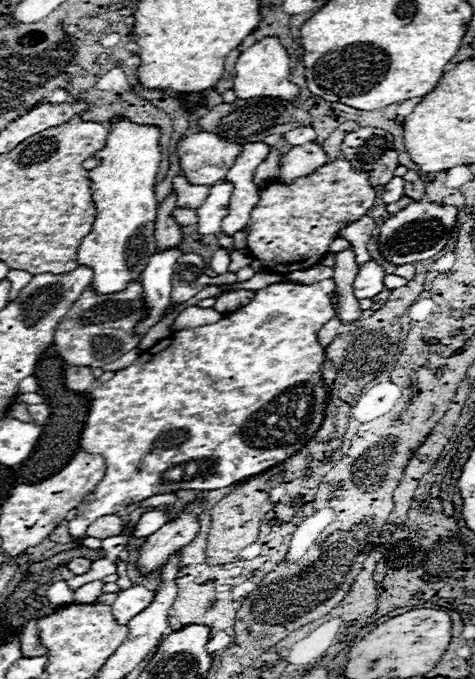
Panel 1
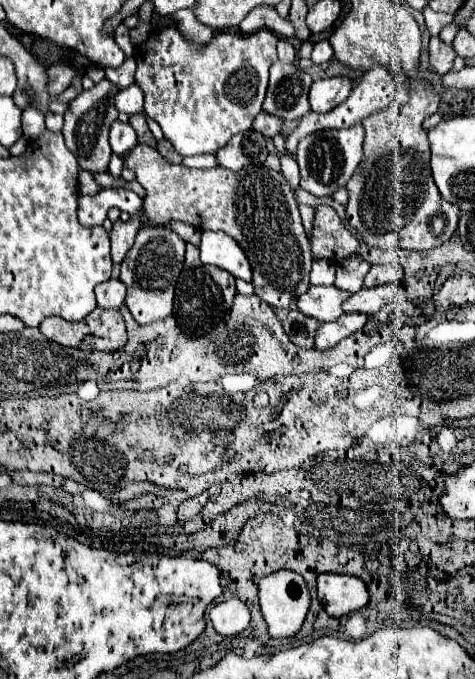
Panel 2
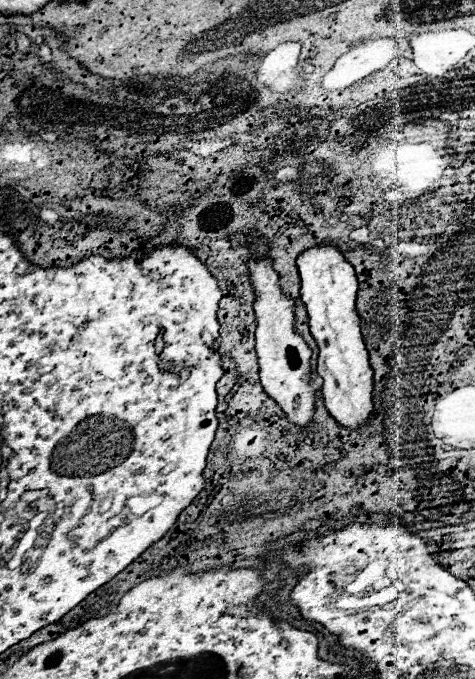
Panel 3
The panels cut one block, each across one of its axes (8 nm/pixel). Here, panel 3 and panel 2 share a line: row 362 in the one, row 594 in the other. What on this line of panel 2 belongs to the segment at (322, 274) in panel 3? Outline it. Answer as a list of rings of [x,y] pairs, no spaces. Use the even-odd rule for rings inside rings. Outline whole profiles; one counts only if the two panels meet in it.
[[[326,572],[318,576],[318,600],[330,616],[340,618],[364,608],[370,596],[366,584],[360,578]]]

